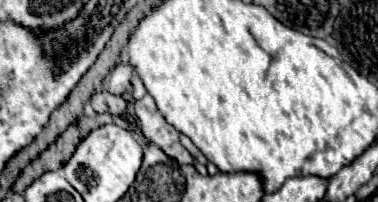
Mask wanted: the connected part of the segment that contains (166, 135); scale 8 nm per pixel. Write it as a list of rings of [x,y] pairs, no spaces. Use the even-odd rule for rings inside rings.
[[[150,94],[136,102],[134,112],[138,118],[138,126],[148,142],[156,144],[166,156],[180,164],[194,164],[190,152],[180,144],[180,132],[162,118]]]

